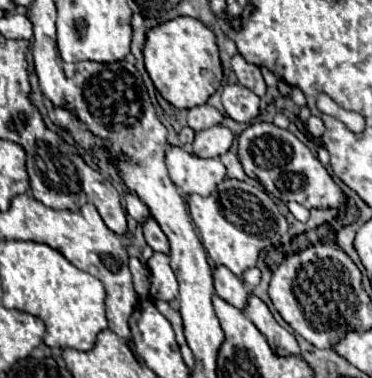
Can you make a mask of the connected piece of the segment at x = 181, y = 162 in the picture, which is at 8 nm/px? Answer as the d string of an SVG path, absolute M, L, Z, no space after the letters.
M181 147L167 149L167 169L173 183L187 195L211 195L227 177L227 169L219 159L201 159Z

